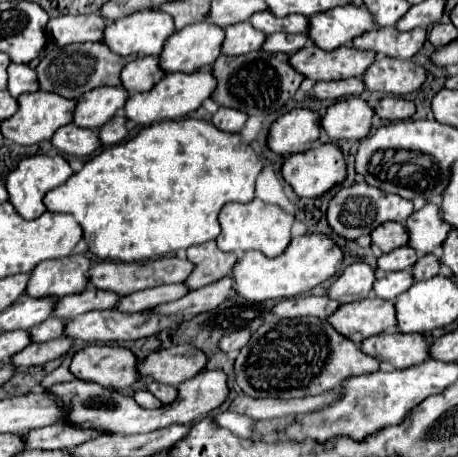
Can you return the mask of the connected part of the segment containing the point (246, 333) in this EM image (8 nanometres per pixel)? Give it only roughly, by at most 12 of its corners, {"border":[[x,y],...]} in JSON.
{"border":[[250,330],[236,332],[220,338],[222,352],[236,352],[248,342]]}

